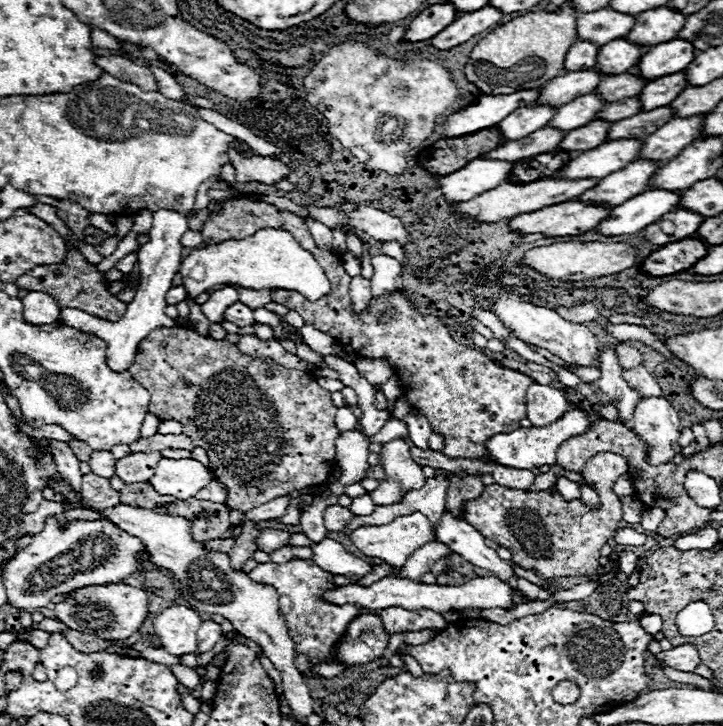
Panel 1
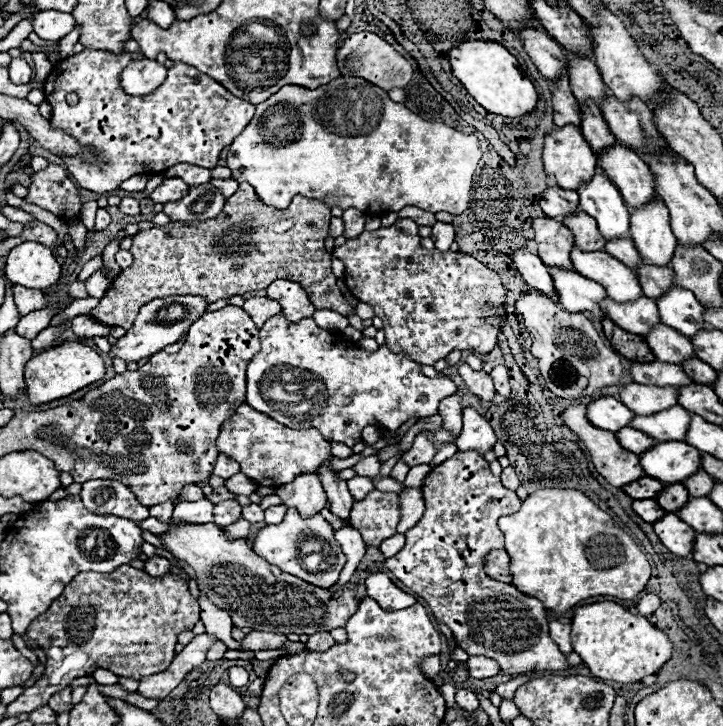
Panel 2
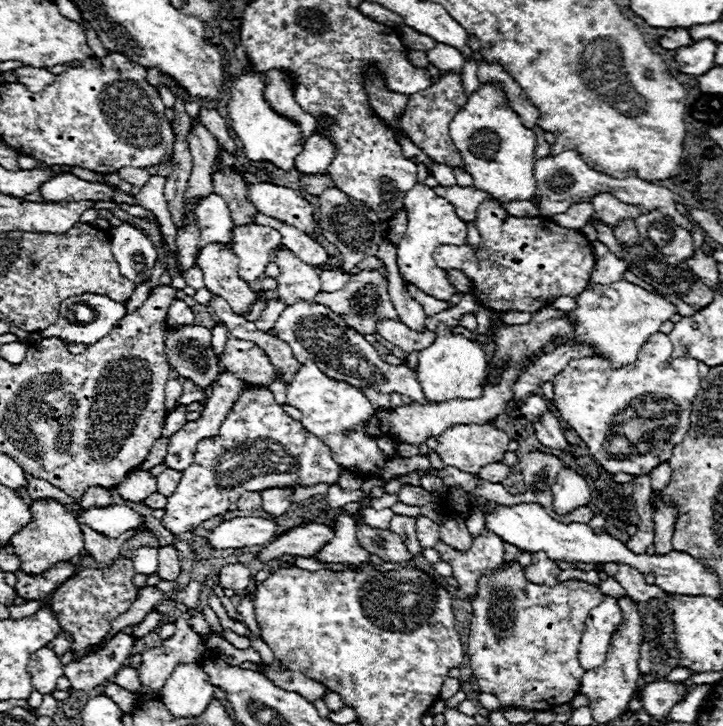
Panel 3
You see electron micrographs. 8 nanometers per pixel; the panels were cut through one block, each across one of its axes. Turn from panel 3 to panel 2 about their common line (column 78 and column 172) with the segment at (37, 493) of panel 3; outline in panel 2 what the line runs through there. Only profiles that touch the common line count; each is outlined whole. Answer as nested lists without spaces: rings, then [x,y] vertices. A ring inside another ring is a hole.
[[[166,500],[164,504],[152,506],[152,508],[150,508],[150,516],[156,518],[156,520],[160,520],[160,522],[170,522],[170,518],[172,518],[172,510],[174,510],[172,500]]]

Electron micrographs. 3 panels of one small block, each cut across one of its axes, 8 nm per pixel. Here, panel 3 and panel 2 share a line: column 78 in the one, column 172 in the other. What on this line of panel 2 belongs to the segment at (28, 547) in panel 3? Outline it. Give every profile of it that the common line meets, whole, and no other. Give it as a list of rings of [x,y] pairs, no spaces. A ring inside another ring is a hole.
[[[170,524],[170,530],[160,536],[166,550],[176,558],[190,564],[198,576],[198,588],[222,610],[226,610],[234,626],[252,628],[258,632],[274,634],[316,634],[344,628],[348,618],[358,612],[360,596],[352,590],[338,590],[330,594],[326,588],[312,586],[280,568],[268,564],[264,558],[254,554],[244,540],[230,542],[218,526],[180,526]],[[210,534],[210,536],[200,536]],[[344,592],[344,594],[342,594]],[[358,596],[358,604],[356,604]]]

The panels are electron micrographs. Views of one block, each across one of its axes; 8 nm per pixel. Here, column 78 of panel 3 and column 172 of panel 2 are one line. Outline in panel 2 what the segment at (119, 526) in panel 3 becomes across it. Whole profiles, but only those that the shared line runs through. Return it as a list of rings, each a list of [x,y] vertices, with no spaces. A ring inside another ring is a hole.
[[[206,498],[196,500],[196,502],[180,502],[174,506],[172,522],[176,524],[212,524],[214,504],[208,502]]]

